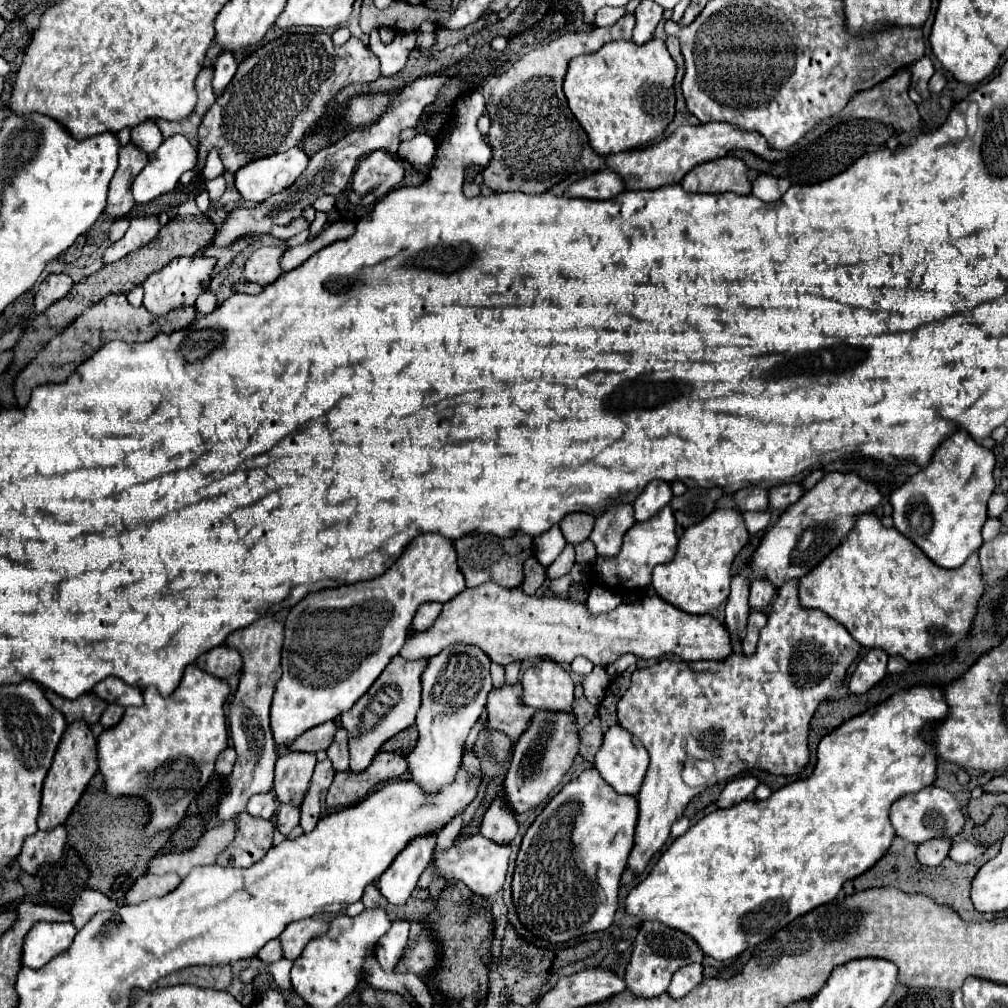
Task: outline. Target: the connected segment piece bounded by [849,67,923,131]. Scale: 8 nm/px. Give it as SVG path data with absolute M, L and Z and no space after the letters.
M905 67L905 69L899 69L895 75L891 75L889 79L877 83L875 87L853 95L853 99L849 101L851 119L873 119L885 125L893 125L895 131L921 131L923 123L921 123L917 105L909 99L909 93L907 93L909 81L911 81L911 73Z

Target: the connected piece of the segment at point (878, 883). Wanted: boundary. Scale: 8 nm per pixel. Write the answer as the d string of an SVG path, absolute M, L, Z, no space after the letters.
M895 837L893 843L891 843L891 847L889 847L889 853L885 853L863 875L859 875L855 879L849 879L843 885L843 889L847 891L847 895L853 895L853 893L869 889L869 887L895 887L895 889L899 889L903 893L925 893L935 903L947 905L953 911L957 911L959 917L965 919L965 921L987 921L985 913L975 911L975 907L971 903L971 897L969 897L969 891L971 891L971 881L973 881L975 873L983 867L985 861L989 861L991 857L995 857L997 851L999 851L999 843L991 845L985 851L985 855L979 857L977 861L973 861L973 863L957 863L951 857L947 857L939 867L921 867L921 863L917 861L917 845L913 845L909 841L903 841L901 837Z

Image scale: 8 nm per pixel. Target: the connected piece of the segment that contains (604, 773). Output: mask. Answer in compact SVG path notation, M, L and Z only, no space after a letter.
M613 725L607 729L607 733L603 735L601 747L595 755L595 769L601 773L601 777L617 791L617 793L625 793L625 795L637 795L639 787L643 783L645 771L649 765L649 755L645 751L645 747L641 745L641 741L633 735L629 735L629 731L625 731L621 725Z

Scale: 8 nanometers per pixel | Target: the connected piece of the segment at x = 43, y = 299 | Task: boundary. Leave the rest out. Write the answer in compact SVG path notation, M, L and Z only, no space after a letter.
M51 273L43 279L35 293L35 311L43 313L51 303L65 297L73 285L73 279L65 273Z

